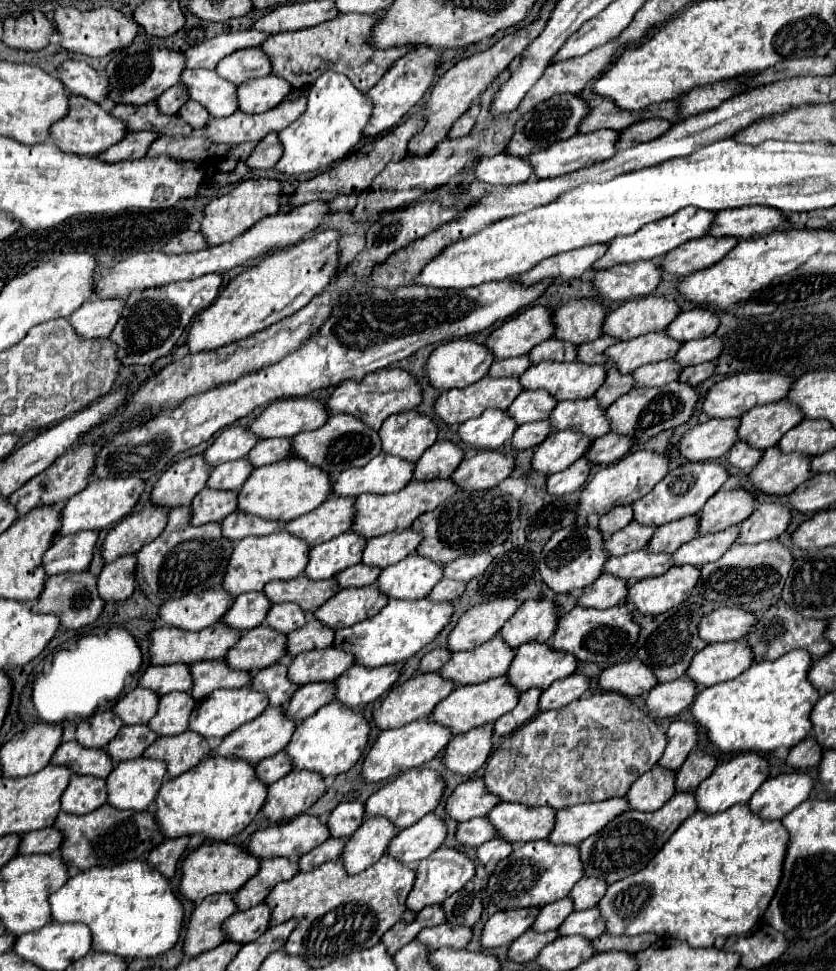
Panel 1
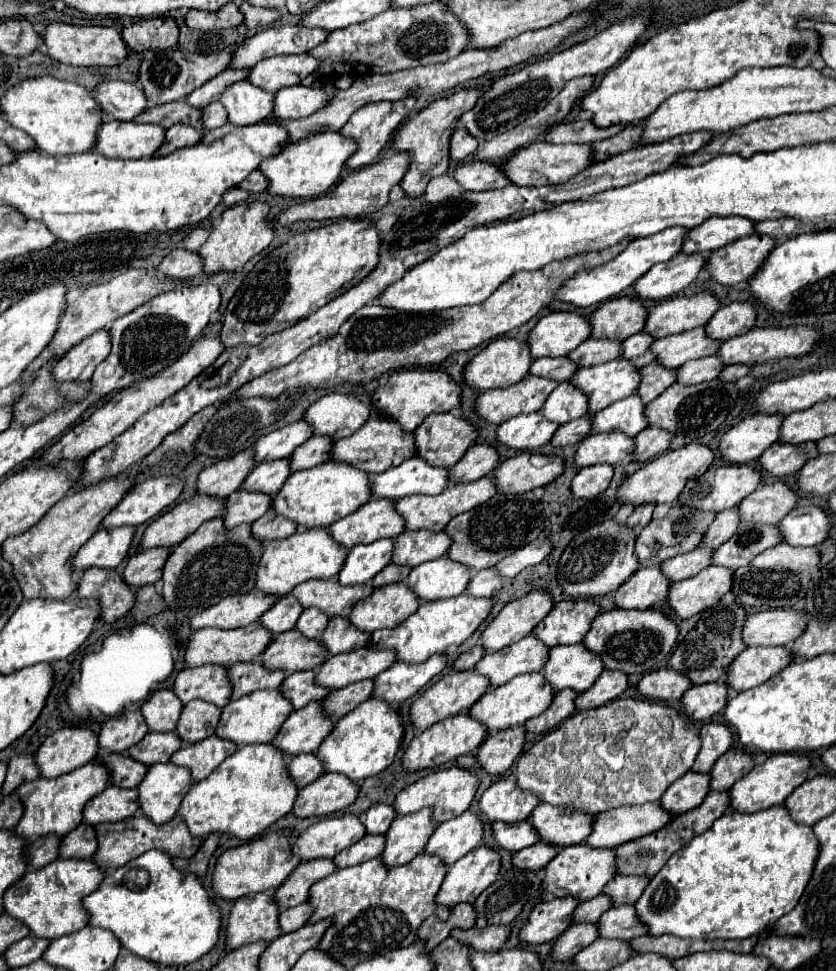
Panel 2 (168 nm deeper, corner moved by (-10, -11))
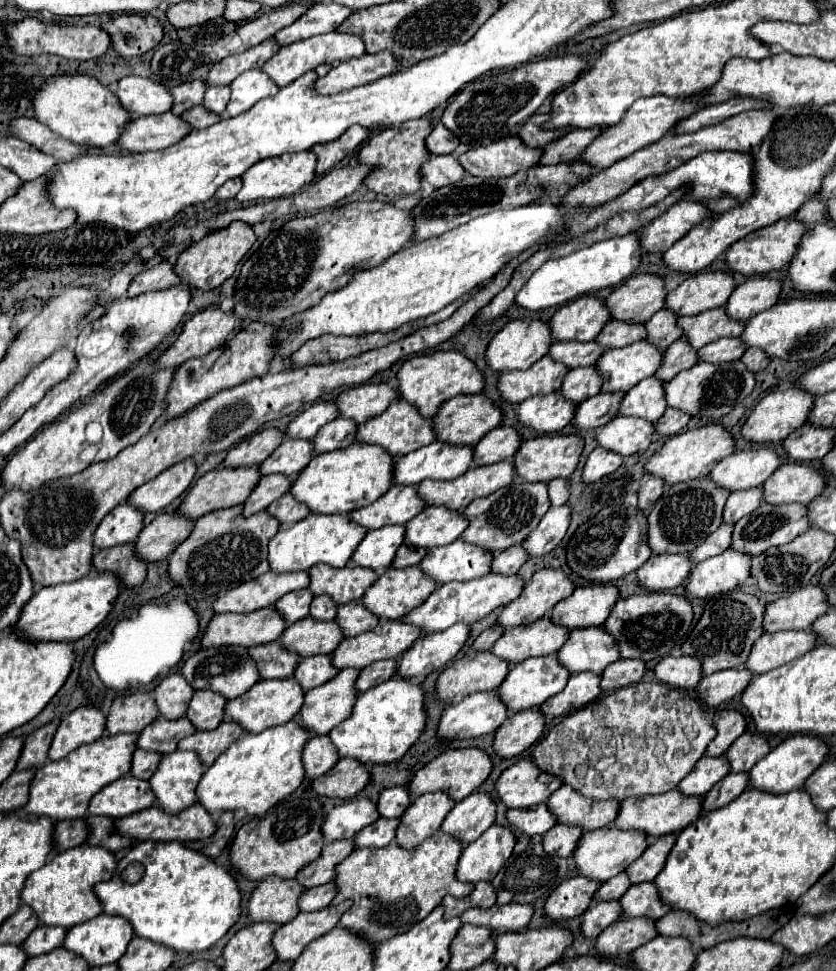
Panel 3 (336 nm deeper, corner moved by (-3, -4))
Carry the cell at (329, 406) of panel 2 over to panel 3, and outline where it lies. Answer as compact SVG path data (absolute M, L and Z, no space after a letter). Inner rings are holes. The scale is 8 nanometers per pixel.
M366 383L344 391L336 399L336 405L340 409L340 417L364 423L384 413L390 407L390 403L396 401L398 397L400 397L398 389L390 387L388 383Z

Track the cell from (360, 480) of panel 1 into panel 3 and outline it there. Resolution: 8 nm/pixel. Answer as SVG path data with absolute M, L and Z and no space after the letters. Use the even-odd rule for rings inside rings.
M434 441L396 461L394 483L418 485L424 479L450 481L470 469L472 457L472 445L446 445L442 441Z

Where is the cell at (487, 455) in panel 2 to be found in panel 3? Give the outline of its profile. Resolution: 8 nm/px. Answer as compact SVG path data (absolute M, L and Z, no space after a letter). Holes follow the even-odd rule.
M496 427L494 431L488 431L476 445L472 465L490 465L504 459L512 459L520 445L522 437L514 427Z

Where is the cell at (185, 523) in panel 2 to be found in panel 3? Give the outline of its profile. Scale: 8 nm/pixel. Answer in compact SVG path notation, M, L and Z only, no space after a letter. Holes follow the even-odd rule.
M250 465L250 467L216 467L212 471L208 471L206 475L202 475L194 487L190 489L190 493L186 495L186 499L182 501L182 505L176 509L176 511L182 511L186 513L186 517L190 519L198 519L210 511L216 511L216 509L224 509L224 507L234 507L234 505L240 505L248 499L248 495L252 493L254 485L258 485L258 481L262 479L260 475L260 465Z

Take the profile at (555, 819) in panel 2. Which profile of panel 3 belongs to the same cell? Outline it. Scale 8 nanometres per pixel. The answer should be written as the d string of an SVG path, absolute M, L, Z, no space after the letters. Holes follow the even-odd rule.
M562 785L548 801L548 809L558 817L558 823L580 825L584 831L606 827L614 821L620 801L590 801L578 791Z

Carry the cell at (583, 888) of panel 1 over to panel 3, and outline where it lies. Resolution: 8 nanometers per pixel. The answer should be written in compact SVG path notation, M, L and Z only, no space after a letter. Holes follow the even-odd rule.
M662 835L658 837L644 853L640 859L636 859L626 873L630 875L630 881L642 883L642 881L654 881L654 877L662 871L662 865L666 863L666 857L670 853L670 849L674 847L676 835Z

